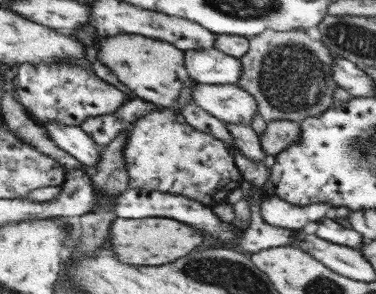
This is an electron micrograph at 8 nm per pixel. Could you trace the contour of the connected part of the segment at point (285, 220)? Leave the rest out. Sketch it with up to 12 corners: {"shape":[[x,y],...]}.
{"shape":[[268,196],[261,218],[271,226],[299,230],[331,215],[332,206],[299,206]]}

